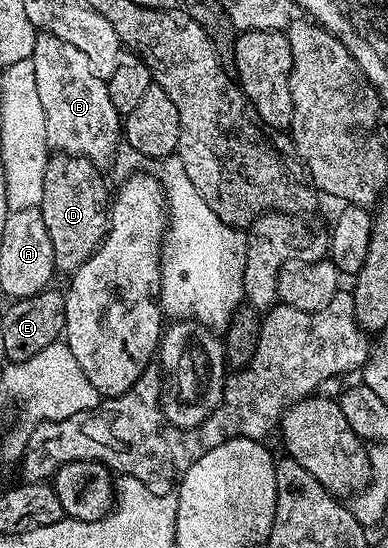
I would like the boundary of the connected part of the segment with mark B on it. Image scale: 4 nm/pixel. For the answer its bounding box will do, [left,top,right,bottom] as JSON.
[32,31,120,166]

